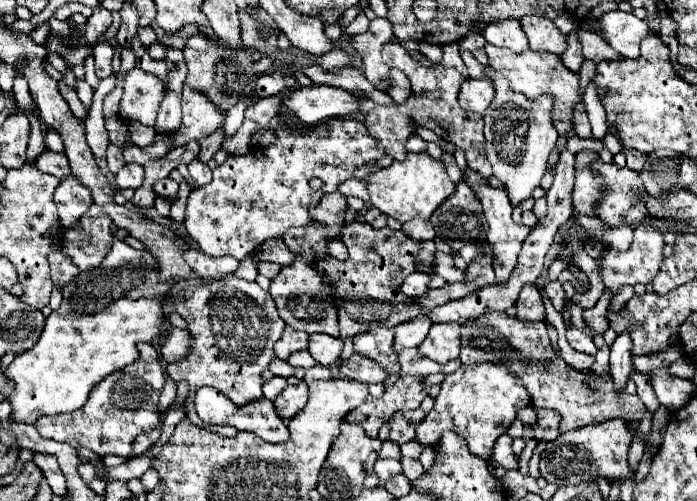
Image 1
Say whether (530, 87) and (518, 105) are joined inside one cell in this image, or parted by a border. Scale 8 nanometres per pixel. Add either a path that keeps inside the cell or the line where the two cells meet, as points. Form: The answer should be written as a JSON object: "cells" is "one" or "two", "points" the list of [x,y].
{"cells":"two","points":[[505,76],[509,82],[509,87],[514,92],[523,94],[531,101],[539,100],[543,95],[550,95],[553,104]]}

